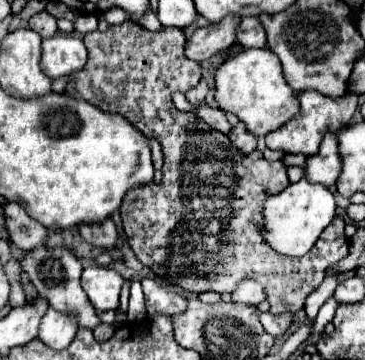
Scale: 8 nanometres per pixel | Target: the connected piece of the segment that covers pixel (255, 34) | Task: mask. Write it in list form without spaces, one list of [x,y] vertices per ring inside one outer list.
[[[242,17],[236,27],[236,39],[242,47],[264,47],[266,31],[258,17]]]

